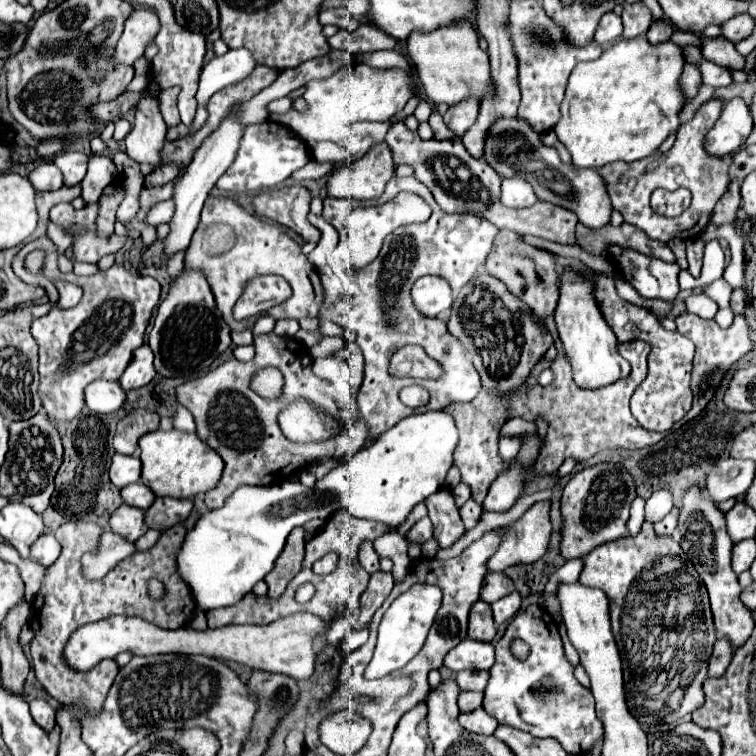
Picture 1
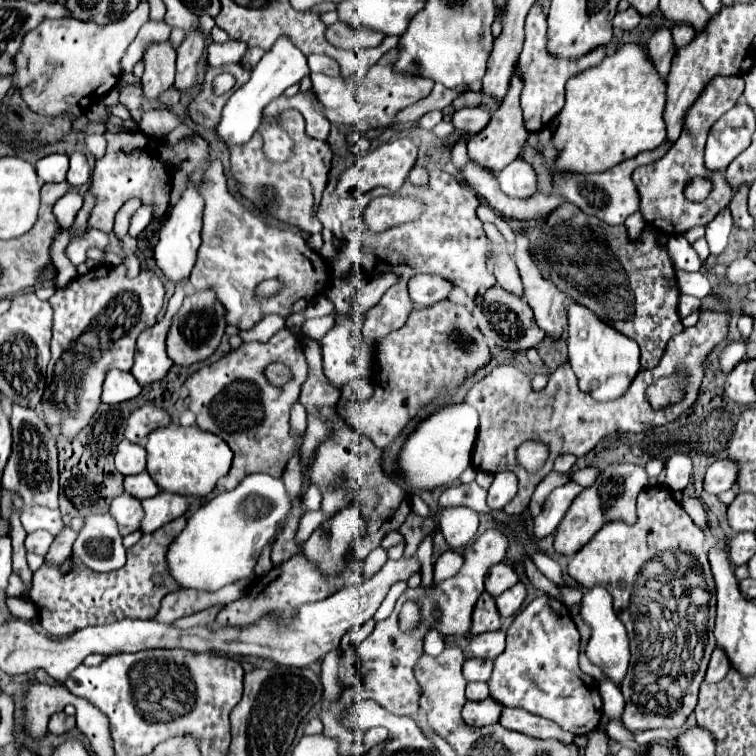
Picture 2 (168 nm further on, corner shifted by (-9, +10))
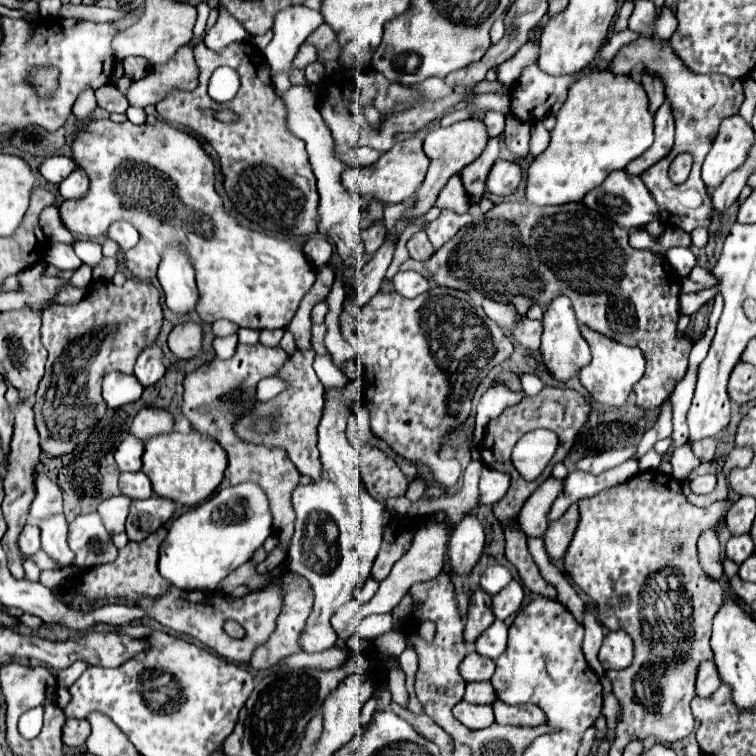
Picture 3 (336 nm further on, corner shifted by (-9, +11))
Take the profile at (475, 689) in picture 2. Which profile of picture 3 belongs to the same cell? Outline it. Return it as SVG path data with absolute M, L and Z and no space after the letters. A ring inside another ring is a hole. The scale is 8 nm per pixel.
M466 683L466 693L464 701L468 703L494 703L496 701L496 691L490 683Z

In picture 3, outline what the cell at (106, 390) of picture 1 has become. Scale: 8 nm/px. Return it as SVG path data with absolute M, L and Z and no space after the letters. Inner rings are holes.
M108 373L102 383L102 397L108 403L108 407L116 409L128 403L134 403L140 399L144 387L136 381L134 375L124 373Z

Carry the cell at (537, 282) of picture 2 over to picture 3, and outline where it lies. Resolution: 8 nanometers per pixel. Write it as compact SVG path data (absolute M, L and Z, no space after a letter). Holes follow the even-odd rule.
M554 299L550 305L544 307L544 333L542 333L542 345L540 345L540 353L542 353L542 363L548 369L548 373L560 381L566 383L568 379L572 379L574 375L578 375L578 371L590 363L590 347L586 343L586 339L582 337L580 329L578 329L578 321L574 315L574 309L570 305L568 299Z

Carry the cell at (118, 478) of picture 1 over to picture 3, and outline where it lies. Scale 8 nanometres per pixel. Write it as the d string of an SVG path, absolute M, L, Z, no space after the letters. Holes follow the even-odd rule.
M128 435L116 451L116 463L120 471L140 471L142 453L144 453L144 443L138 437Z

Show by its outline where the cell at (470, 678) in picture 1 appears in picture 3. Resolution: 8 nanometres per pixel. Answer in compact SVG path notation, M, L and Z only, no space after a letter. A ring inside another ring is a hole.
M470 653L460 663L460 675L468 683L470 681L490 681L490 677L494 675L494 661L478 653Z

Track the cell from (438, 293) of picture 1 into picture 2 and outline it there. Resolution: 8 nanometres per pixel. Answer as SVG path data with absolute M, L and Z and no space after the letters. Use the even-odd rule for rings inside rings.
M416 274L408 282L408 292L416 308L428 308L440 300L446 300L454 284L436 274Z

